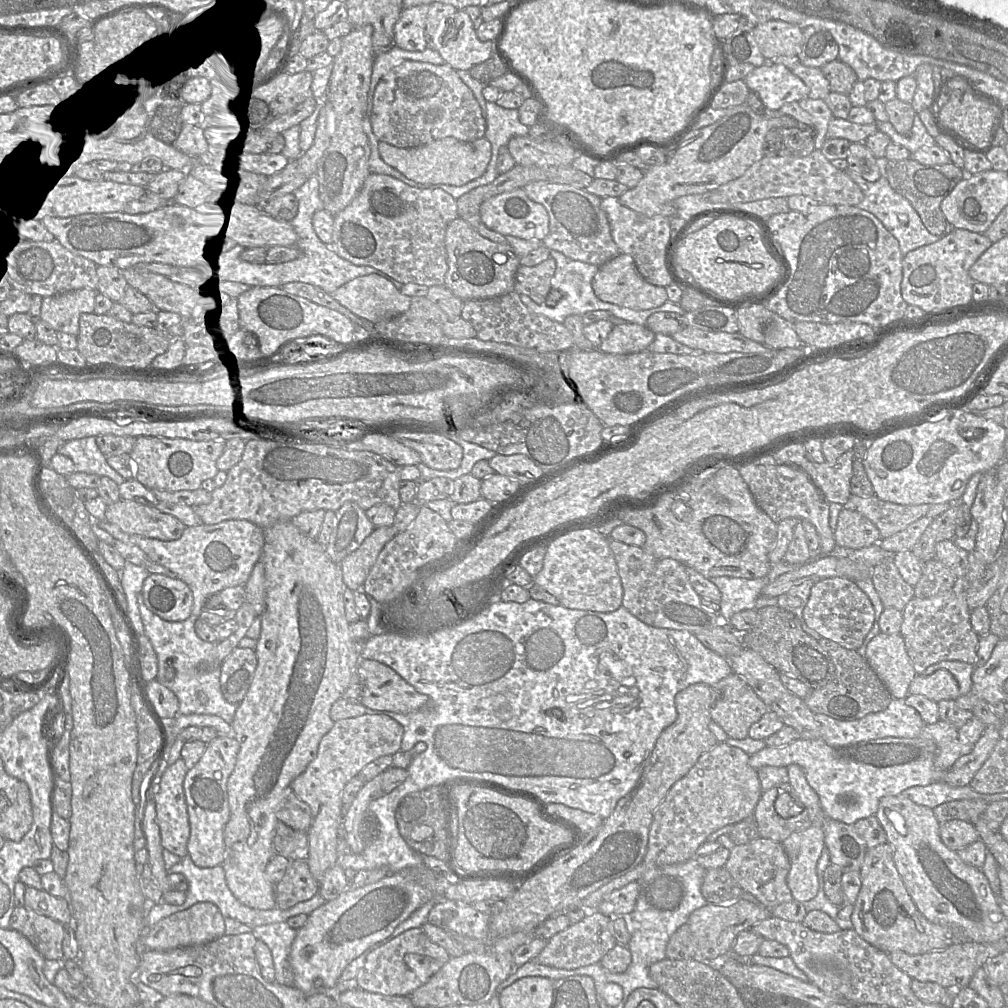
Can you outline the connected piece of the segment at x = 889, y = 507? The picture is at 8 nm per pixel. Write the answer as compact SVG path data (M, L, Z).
M851 494L844 507L868 518L878 528L881 539L886 539L925 516L930 504L902 505L881 500L875 494L871 496Z

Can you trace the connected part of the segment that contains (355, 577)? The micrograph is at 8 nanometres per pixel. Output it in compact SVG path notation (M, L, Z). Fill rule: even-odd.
M394 524L375 528L355 551L340 562L343 582L347 588L353 591L361 589L380 551L396 534Z

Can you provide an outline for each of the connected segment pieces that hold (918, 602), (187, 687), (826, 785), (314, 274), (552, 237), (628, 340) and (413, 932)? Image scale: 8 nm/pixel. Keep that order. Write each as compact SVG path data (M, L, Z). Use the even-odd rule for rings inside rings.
M964 586L928 598L914 597L906 604L900 634L917 675L942 661L962 661L975 665L980 636L972 628L970 611Z
M142 591L137 595L144 634L149 638L157 655L158 671L156 679L171 690L179 701L179 714L216 715L232 725L238 704L227 702L220 688L222 662L217 655L216 643L202 640L195 632L195 615L190 614L183 621L170 622L150 611L143 599ZM172 660L175 675L172 680L166 680L165 669L167 661Z
M885 737L842 747L830 746L821 738L799 738L782 747L766 746L762 748L749 757L749 764L756 770L763 766L799 765L803 769L809 785L818 795L825 815L828 818L851 825L859 819L875 815L880 800L885 796L897 796L907 788L926 786L942 780L945 772L939 772L934 766L935 752L934 742L923 738Z
M317 174L309 177L307 181L296 189L298 199L298 213L290 221L296 234L296 246L301 255L292 261L274 264L255 263L249 260L248 251L251 248L246 242L241 241L240 245L231 249L223 249L218 254L205 258L193 265L196 275L211 274L221 279L239 279L247 281L252 286L282 287L289 282L304 282L322 288L328 294L332 294L340 286L359 276L368 274L378 274L389 280L400 290L403 286L388 274L371 266L355 265L349 260L340 257L329 245L325 244L317 236L312 218L316 211L324 209L323 202L319 194L319 181Z
M531 182L523 187L529 199L545 207L550 217L549 234L543 245L566 257L584 263L602 266L620 252L615 244L606 214L601 209L601 199L585 189L568 184Z
M626 322L614 325L598 349L607 354L633 354L647 350L654 339L655 333L646 325Z
M412 928L370 952L358 971L358 988L382 995L409 996L424 985L450 959L448 952L432 942L422 928Z

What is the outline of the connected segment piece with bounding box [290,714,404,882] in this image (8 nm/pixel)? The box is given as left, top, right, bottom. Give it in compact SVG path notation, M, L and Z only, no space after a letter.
M364 714L336 721L322 737L316 758L290 784L299 799L311 809L312 823L307 831L307 863L318 882L328 869L338 863L338 839L342 835L343 813L346 808L341 800L342 790L370 762L401 751L403 734L402 725L383 714Z

